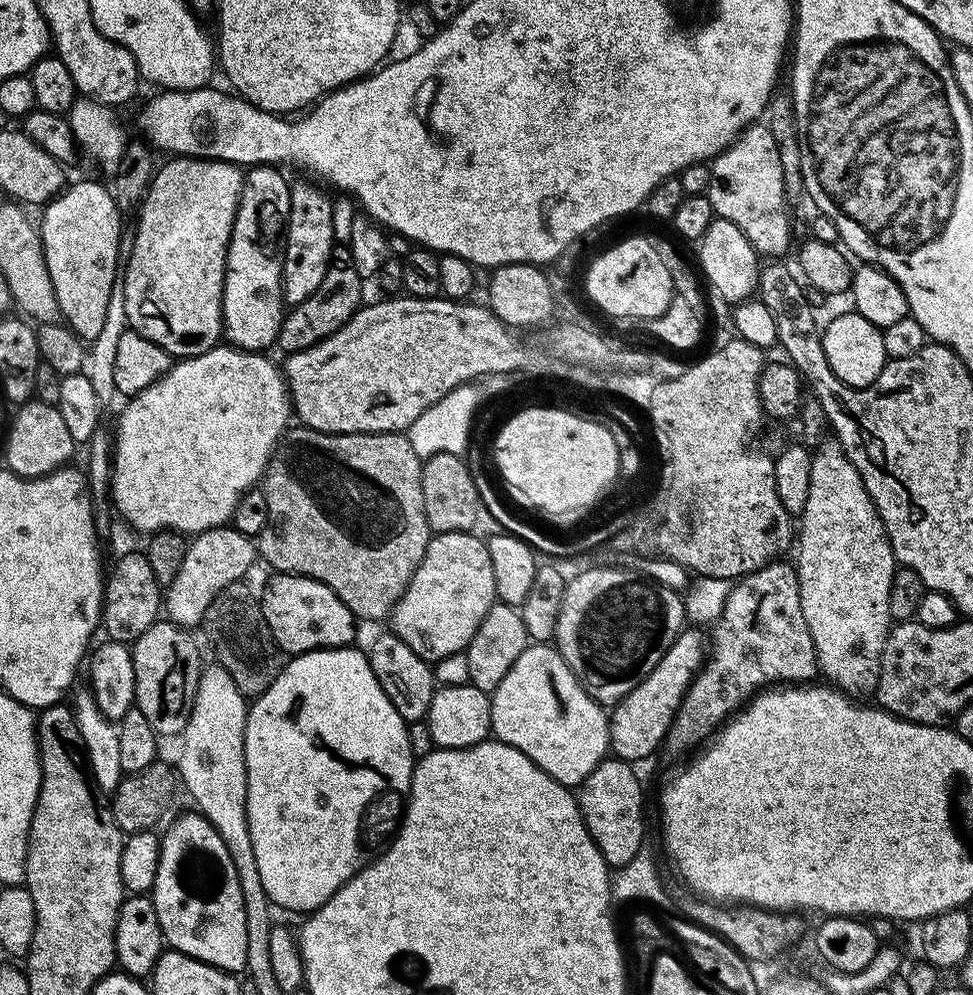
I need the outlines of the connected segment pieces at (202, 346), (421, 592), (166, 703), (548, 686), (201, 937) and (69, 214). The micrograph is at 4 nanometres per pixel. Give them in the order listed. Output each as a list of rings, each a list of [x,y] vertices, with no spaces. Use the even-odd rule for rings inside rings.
[[[172,158],[169,164],[155,169],[152,185],[148,188],[148,195],[144,197],[139,209],[140,221],[136,224],[136,237],[132,240],[132,253],[128,256],[128,265],[123,265],[122,277],[125,282],[125,314],[128,319],[127,327],[140,336],[145,336],[150,342],[162,346],[173,358],[187,358],[201,356],[217,347],[222,340],[224,319],[222,318],[222,290],[224,289],[224,271],[228,257],[228,243],[234,226],[234,218],[238,210],[240,192],[244,188],[244,176],[241,169],[225,160],[209,160],[197,158]]]
[[[471,531],[436,534],[429,539],[428,549],[422,562],[416,567],[412,581],[402,594],[402,598],[392,607],[390,613],[391,631],[395,632],[414,654],[429,662],[444,660],[455,652],[463,653],[474,638],[482,618],[497,603],[494,586],[494,566],[490,566],[490,554],[487,543],[479,540]]]
[[[157,622],[130,645],[134,662],[134,706],[146,714],[146,722],[154,729],[157,737],[179,737],[190,722],[194,698],[198,690],[202,663],[200,648],[193,633],[171,622]]]
[[[547,643],[528,647],[510,666],[510,674],[498,682],[490,699],[491,735],[529,756],[562,785],[579,786],[609,755],[609,713],[580,685],[559,651]]]
[[[191,810],[185,816],[180,816],[168,828],[168,833],[163,833],[160,841],[160,861],[158,862],[158,874],[154,878],[154,886],[150,893],[150,899],[158,914],[158,922],[160,923],[160,933],[164,935],[167,947],[189,956],[195,960],[202,961],[203,964],[209,964],[215,968],[229,974],[240,974],[246,969],[246,910],[242,900],[242,886],[238,884],[238,870],[234,868],[234,858],[230,856],[230,850],[226,848],[226,842],[222,842],[222,834],[218,834],[218,830],[214,830],[212,823],[200,815],[199,811]]]
[[[80,180],[77,184],[71,184],[69,183],[59,196],[43,205],[44,217],[40,222],[38,220],[38,231],[43,244],[45,264],[49,268],[54,292],[57,294],[61,317],[81,341],[91,342],[101,333],[102,324],[106,319],[107,303],[110,301],[111,283],[118,277],[116,259],[120,256],[122,213],[103,183],[100,185],[92,180]]]

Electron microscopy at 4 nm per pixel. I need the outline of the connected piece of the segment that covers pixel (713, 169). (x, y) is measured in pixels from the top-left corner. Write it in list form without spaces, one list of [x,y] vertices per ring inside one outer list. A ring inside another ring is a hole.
[[[757,122],[748,125],[719,156],[712,157],[710,161],[710,184],[706,195],[710,198],[710,206],[712,207],[713,213],[721,220],[729,220],[734,222],[734,226],[738,226],[738,230],[742,230],[742,234],[746,234],[746,238],[750,243],[756,247],[757,253],[764,258],[784,258],[788,252],[788,247],[792,244],[792,228],[788,225],[788,204],[784,201],[784,160],[780,157],[780,144],[772,137],[770,129],[764,125],[764,122]]]

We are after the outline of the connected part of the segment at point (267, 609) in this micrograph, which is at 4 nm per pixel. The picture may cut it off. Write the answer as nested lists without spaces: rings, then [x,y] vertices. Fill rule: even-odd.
[[[276,574],[273,577],[273,580],[264,588],[264,596],[262,592],[262,607],[266,622],[270,626],[272,636],[281,653],[319,652],[322,648],[343,648],[355,641],[352,639],[356,636],[358,621],[346,606],[346,602],[342,602],[342,598],[338,598],[338,594],[334,594],[334,590],[330,590],[330,586],[317,580],[311,580],[308,576]]]

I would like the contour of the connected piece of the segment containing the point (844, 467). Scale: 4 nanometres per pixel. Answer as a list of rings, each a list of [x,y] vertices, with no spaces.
[[[820,450],[812,456],[810,488],[804,511],[798,516],[798,547],[795,549],[794,567],[800,583],[802,618],[810,630],[814,642],[819,671],[829,676],[835,687],[849,697],[868,696],[880,687],[880,658],[884,655],[884,643],[894,621],[890,614],[890,586],[898,567],[892,544],[884,529],[882,518],[874,502],[866,494],[840,496],[840,487],[852,488],[860,484],[858,470],[843,452]]]

